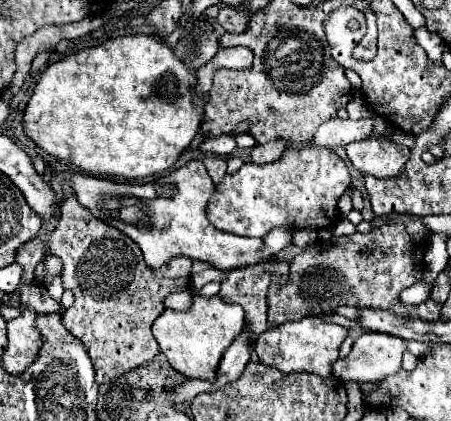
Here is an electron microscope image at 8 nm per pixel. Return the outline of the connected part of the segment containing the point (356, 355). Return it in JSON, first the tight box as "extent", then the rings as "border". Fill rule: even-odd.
{"extent":[333,331,403,383],"border":[[[369,331],[353,343],[353,349],[345,359],[335,361],[333,375],[343,381],[377,383],[401,369],[403,353],[403,339]]]}

